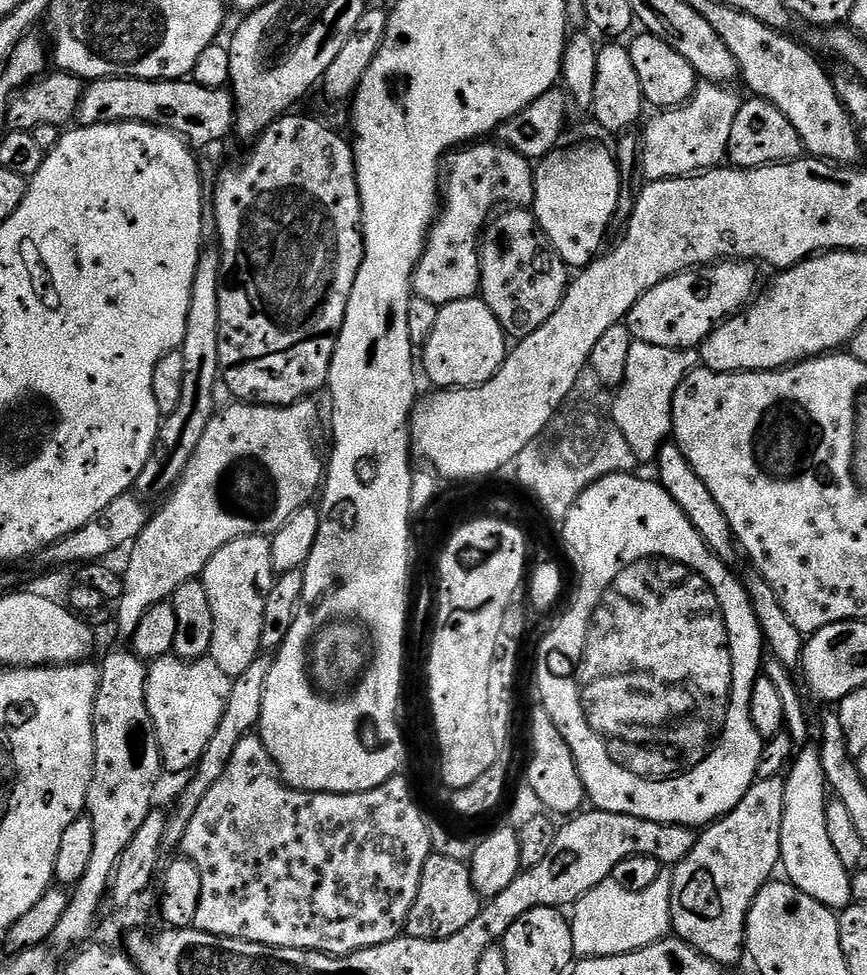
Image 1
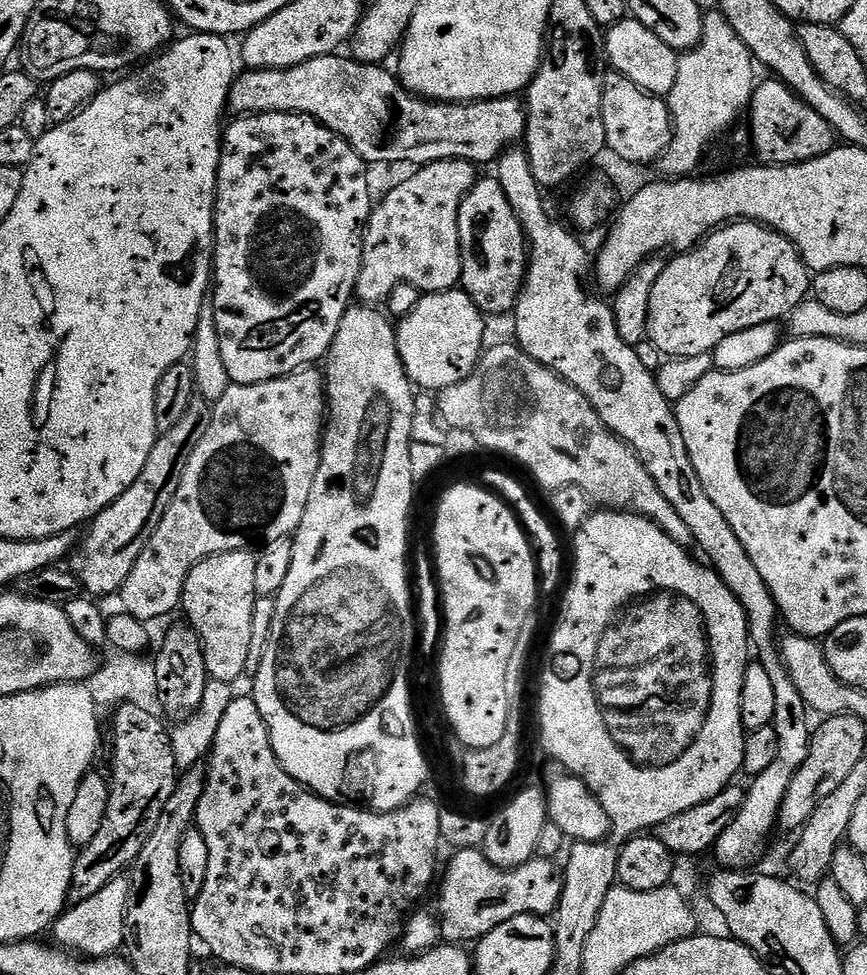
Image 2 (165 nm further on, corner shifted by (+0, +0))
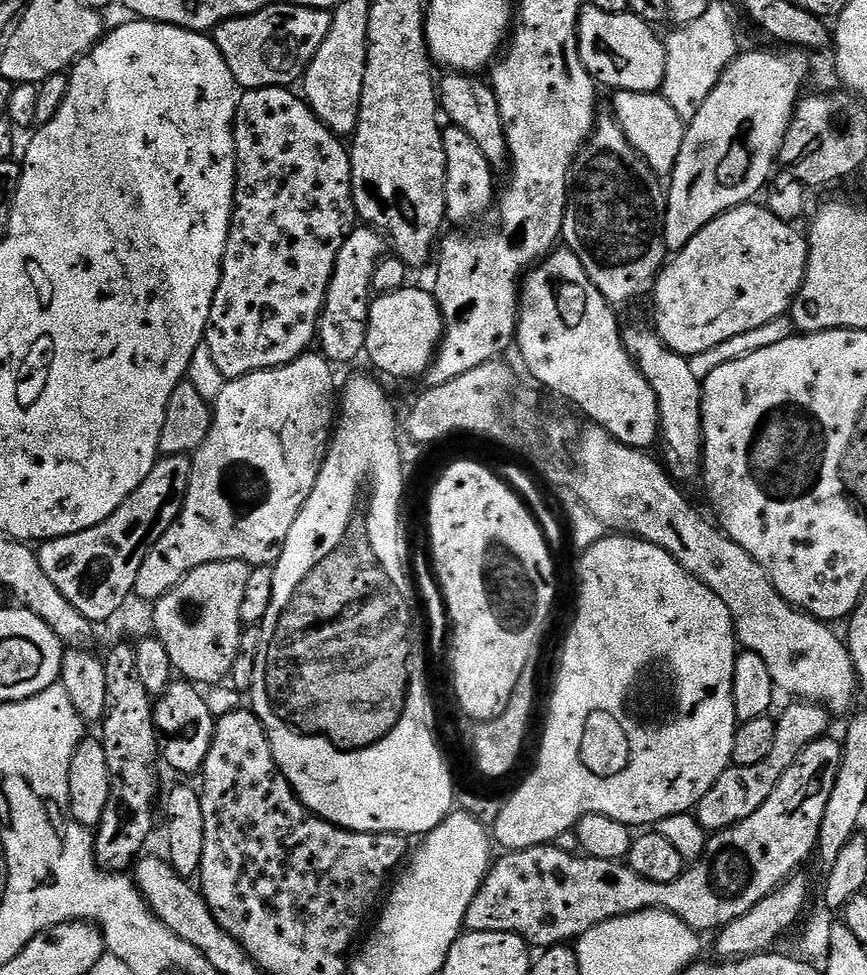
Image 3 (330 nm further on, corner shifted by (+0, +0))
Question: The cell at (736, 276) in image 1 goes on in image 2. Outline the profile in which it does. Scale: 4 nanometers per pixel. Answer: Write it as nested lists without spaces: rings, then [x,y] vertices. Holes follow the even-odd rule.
[[[726,224],[717,228],[711,236],[704,237],[696,247],[671,258],[673,260],[665,263],[650,294],[646,337],[647,343],[652,343],[664,358],[715,353],[718,342],[722,342],[722,338],[730,338],[730,334],[738,334],[738,330],[750,330],[754,326],[783,321],[810,292],[810,273],[800,251],[785,236],[765,224]]]

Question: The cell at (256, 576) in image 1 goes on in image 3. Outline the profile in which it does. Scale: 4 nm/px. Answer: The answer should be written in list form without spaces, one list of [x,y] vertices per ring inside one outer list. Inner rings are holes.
[[[237,560],[210,562],[206,566],[198,566],[190,570],[190,574],[186,574],[182,582],[178,582],[178,586],[174,586],[162,599],[155,601],[154,636],[165,646],[173,669],[183,679],[197,686],[216,686],[223,681],[220,680],[223,676],[225,679],[231,673],[234,654],[238,654],[240,645],[242,594],[246,594],[246,578],[249,571],[249,565]]]

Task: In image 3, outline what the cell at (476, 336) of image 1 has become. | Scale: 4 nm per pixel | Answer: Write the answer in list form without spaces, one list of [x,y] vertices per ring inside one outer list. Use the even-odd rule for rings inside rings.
[[[405,286],[377,295],[368,306],[368,327],[364,329],[364,352],[366,360],[377,368],[377,373],[385,372],[396,380],[408,380],[411,376],[423,377],[428,371],[432,360],[436,356],[436,350],[440,346],[440,340],[444,337],[444,319],[440,313],[440,307],[435,295],[424,288],[412,288]]]

